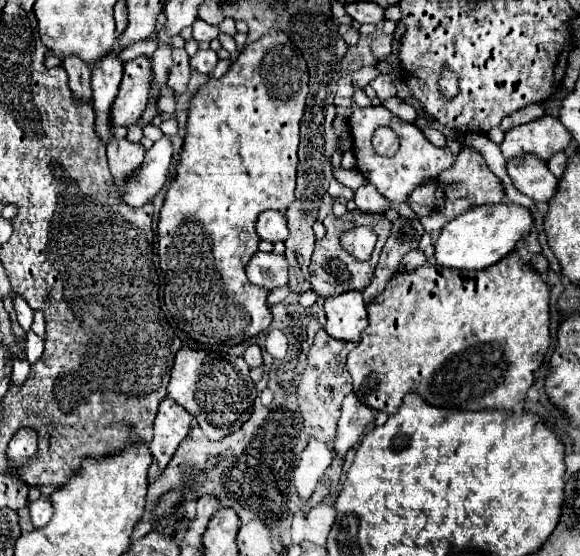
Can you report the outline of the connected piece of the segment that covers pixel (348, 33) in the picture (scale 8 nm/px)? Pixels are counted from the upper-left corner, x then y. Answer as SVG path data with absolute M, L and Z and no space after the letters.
M339 26L339 34L341 34L341 38L349 44L349 46L355 46L357 44L357 40L359 40L359 32L353 28L353 26Z

